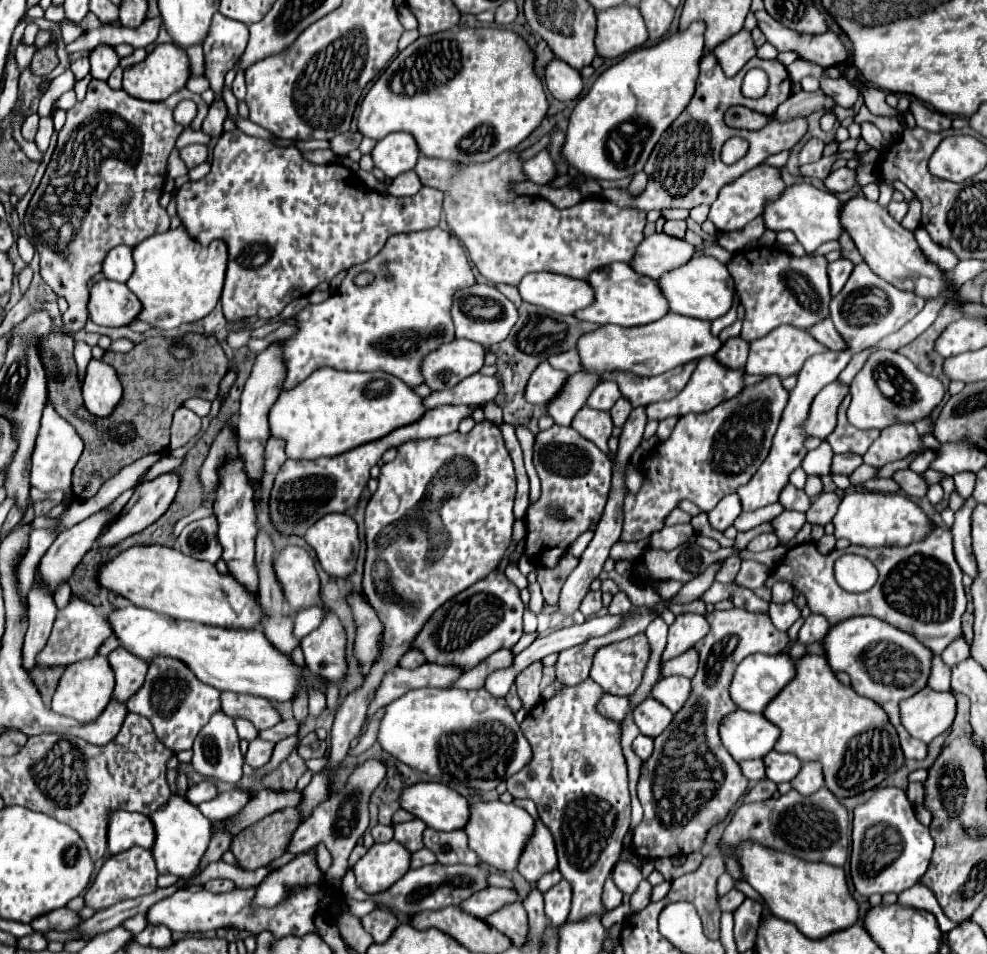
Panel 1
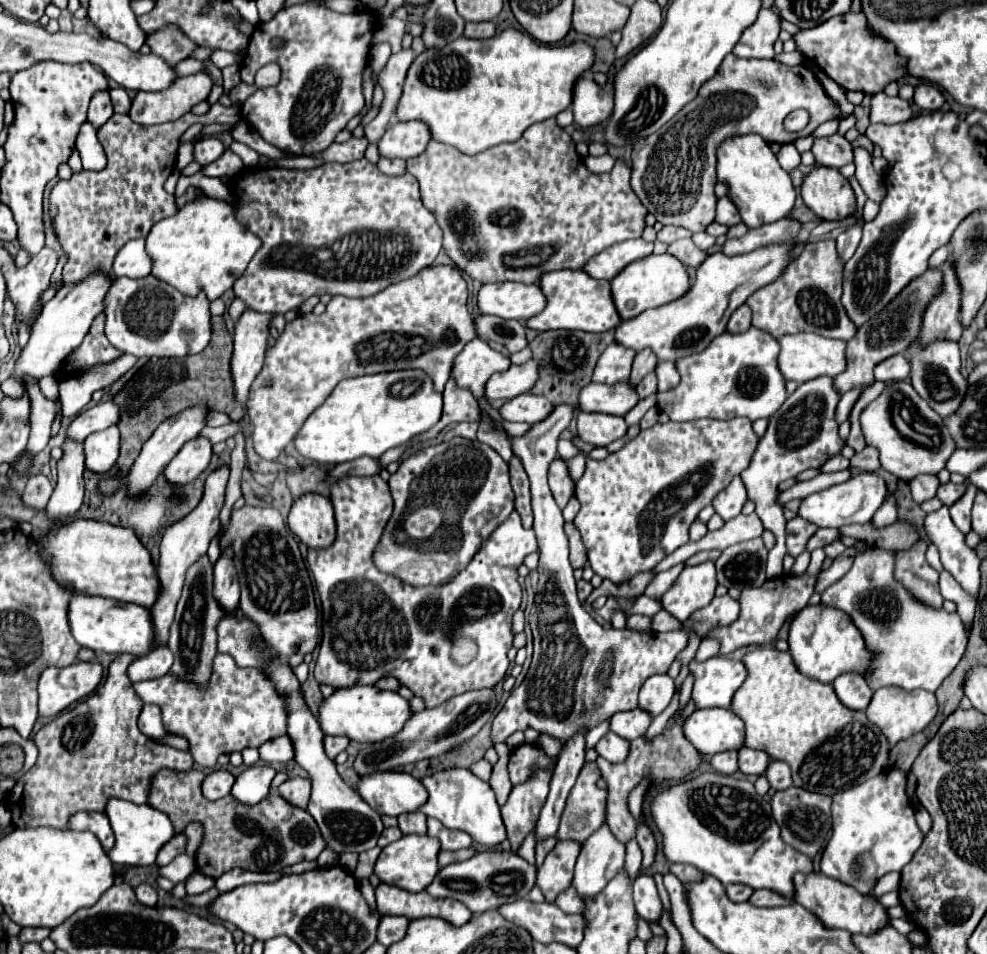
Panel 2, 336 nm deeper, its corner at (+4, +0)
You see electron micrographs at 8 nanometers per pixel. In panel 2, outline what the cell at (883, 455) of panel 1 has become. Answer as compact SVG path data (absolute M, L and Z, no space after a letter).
M920 474L908 482L908 486L912 490L912 498L916 504L922 504L928 498L934 498L938 484L940 484L938 478L932 474Z

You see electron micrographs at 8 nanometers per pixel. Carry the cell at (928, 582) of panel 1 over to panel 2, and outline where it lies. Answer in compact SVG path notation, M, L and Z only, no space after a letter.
M918 538L908 550L894 552L894 578L924 606L942 608L938 572L926 560L928 542Z

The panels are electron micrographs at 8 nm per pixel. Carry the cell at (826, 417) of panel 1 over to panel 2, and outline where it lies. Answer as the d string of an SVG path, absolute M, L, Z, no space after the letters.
M938 268L926 270L926 274L922 274L922 278L916 278L914 282L910 282L910 286L906 286L906 290L902 290L902 294L898 294L898 298L894 298L894 302L890 302L890 306L886 306L886 310L882 310L882 314L878 314L878 318L872 318L870 322L866 322L866 326L858 328L856 336L852 340L848 340L846 370L842 374L834 376L834 388L838 394L844 394L852 388L868 386L870 382L874 382L872 370L878 362L882 362L884 358L890 358L894 354L906 352L906 346L910 346L910 342L914 342L914 338L918 338L922 314L926 310L926 302L930 302L930 286L934 286L934 282L938 282Z

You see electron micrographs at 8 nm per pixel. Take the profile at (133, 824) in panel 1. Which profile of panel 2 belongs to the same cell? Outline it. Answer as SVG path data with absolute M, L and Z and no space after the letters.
M78 812L70 818L70 830L88 830L98 836L104 850L108 852L114 846L114 832L104 812Z

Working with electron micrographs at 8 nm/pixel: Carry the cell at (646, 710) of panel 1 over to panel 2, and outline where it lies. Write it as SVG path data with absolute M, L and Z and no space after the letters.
M634 708L614 714L614 718L610 720L610 730L620 738L632 742L634 738L644 736L650 724L652 724L652 716L642 708Z

